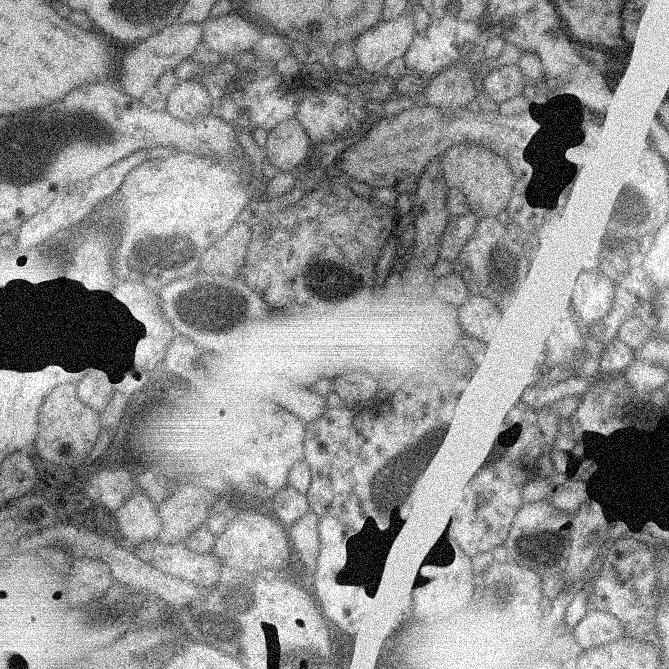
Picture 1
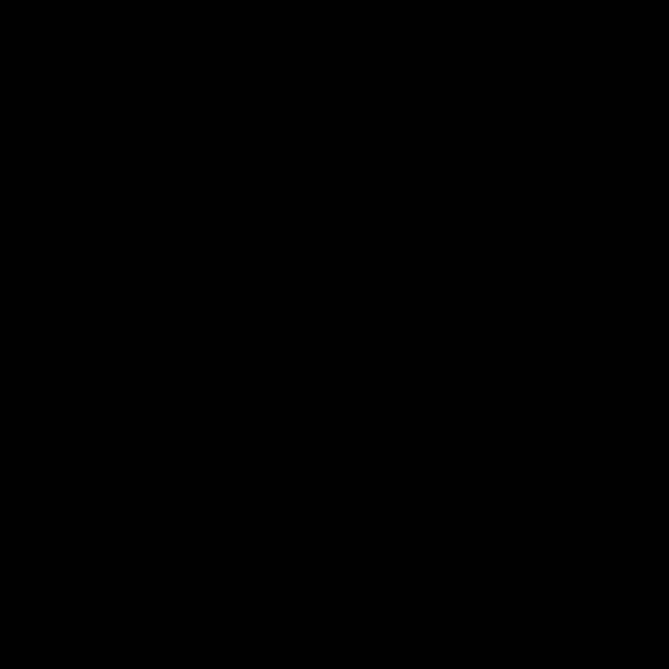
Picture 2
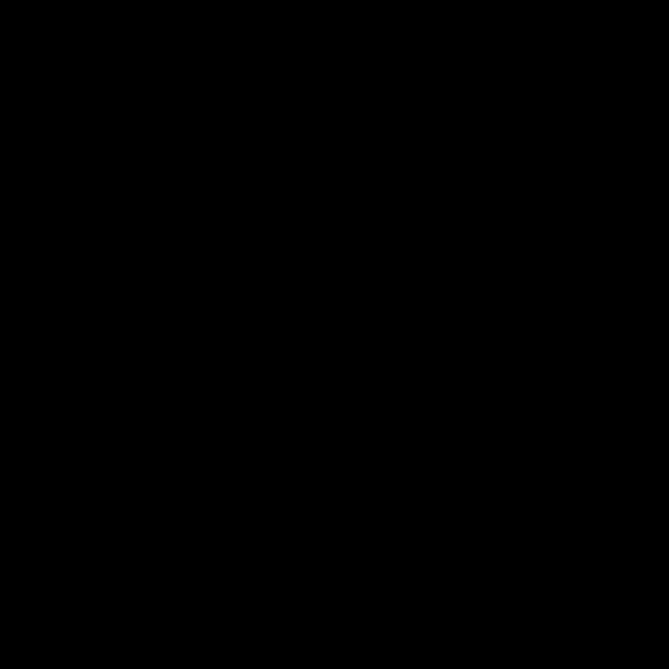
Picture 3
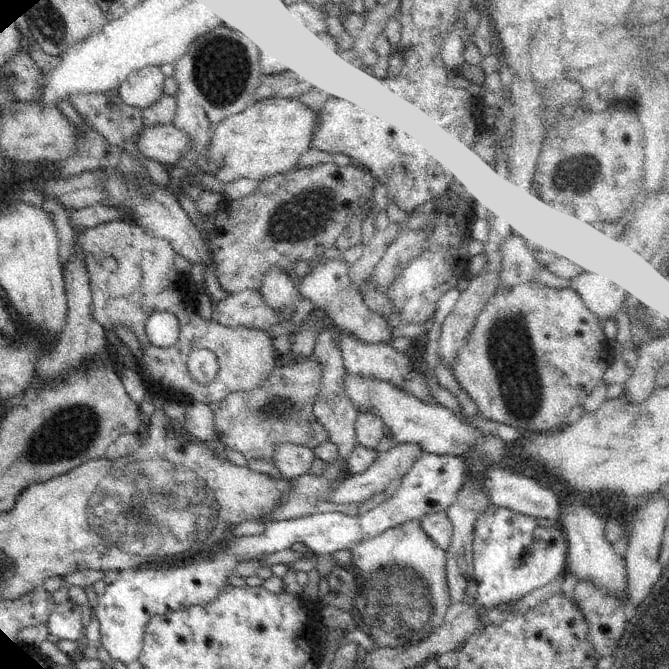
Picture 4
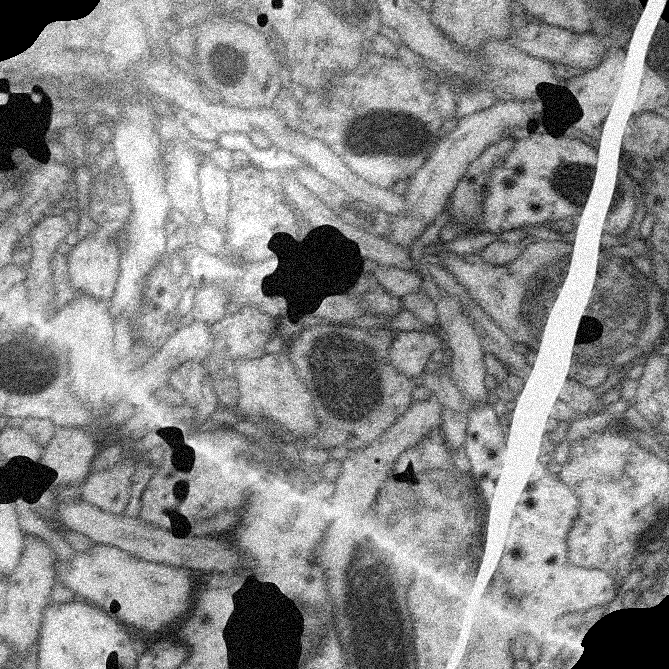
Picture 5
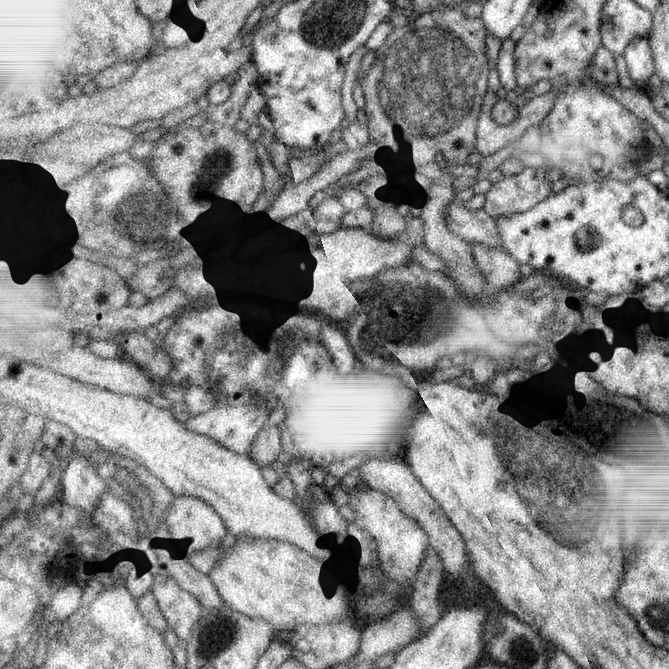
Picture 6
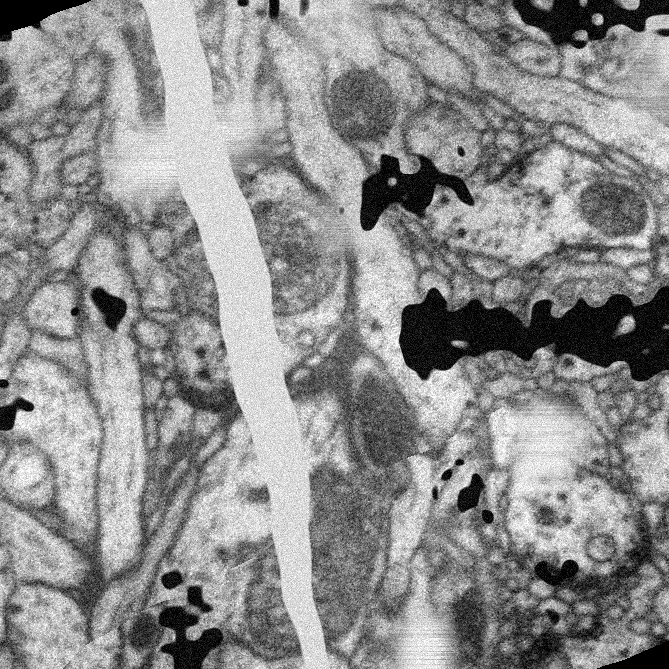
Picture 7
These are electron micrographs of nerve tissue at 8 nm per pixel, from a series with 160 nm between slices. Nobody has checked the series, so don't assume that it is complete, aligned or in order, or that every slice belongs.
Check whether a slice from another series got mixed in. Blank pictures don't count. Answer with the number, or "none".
1

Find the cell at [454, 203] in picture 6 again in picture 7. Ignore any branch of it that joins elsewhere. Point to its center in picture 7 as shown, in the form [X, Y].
[509, 427]

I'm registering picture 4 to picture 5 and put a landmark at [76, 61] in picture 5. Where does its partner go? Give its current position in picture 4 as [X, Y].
[549, 31]

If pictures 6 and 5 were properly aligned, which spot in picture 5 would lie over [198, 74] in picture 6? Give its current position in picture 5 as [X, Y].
[475, 68]

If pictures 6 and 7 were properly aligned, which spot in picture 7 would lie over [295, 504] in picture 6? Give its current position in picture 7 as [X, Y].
[140, 381]

